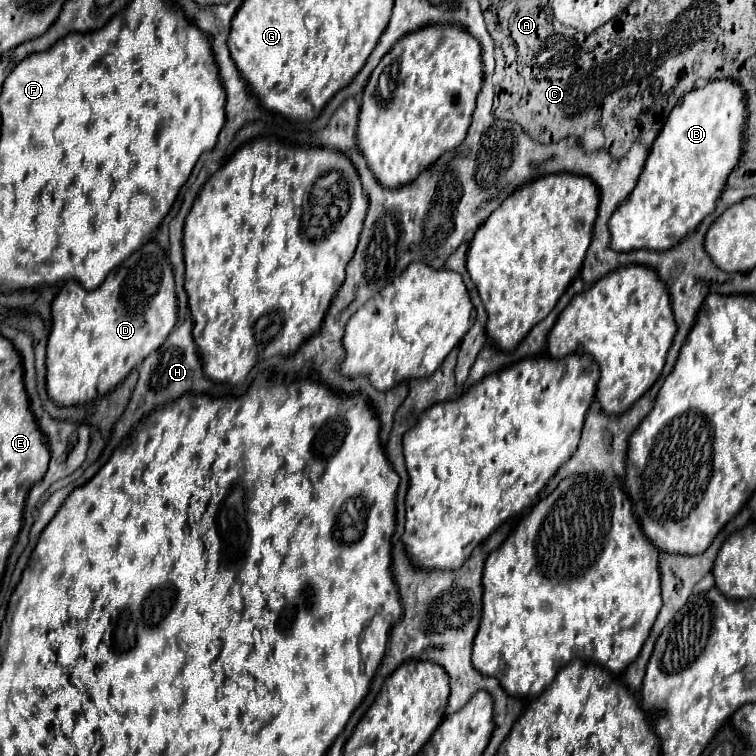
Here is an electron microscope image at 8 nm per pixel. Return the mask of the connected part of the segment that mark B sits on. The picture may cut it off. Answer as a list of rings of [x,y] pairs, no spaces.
[[[710,81],[706,87],[694,89],[680,97],[676,107],[666,119],[660,135],[656,137],[652,149],[648,151],[646,165],[640,173],[640,179],[628,199],[616,207],[616,215],[608,221],[610,227],[610,243],[614,251],[634,251],[634,249],[650,249],[650,251],[666,251],[678,245],[688,233],[692,233],[700,221],[710,215],[720,199],[726,179],[732,169],[740,161],[740,145],[742,131],[746,121],[746,99],[744,91],[734,81]]]

